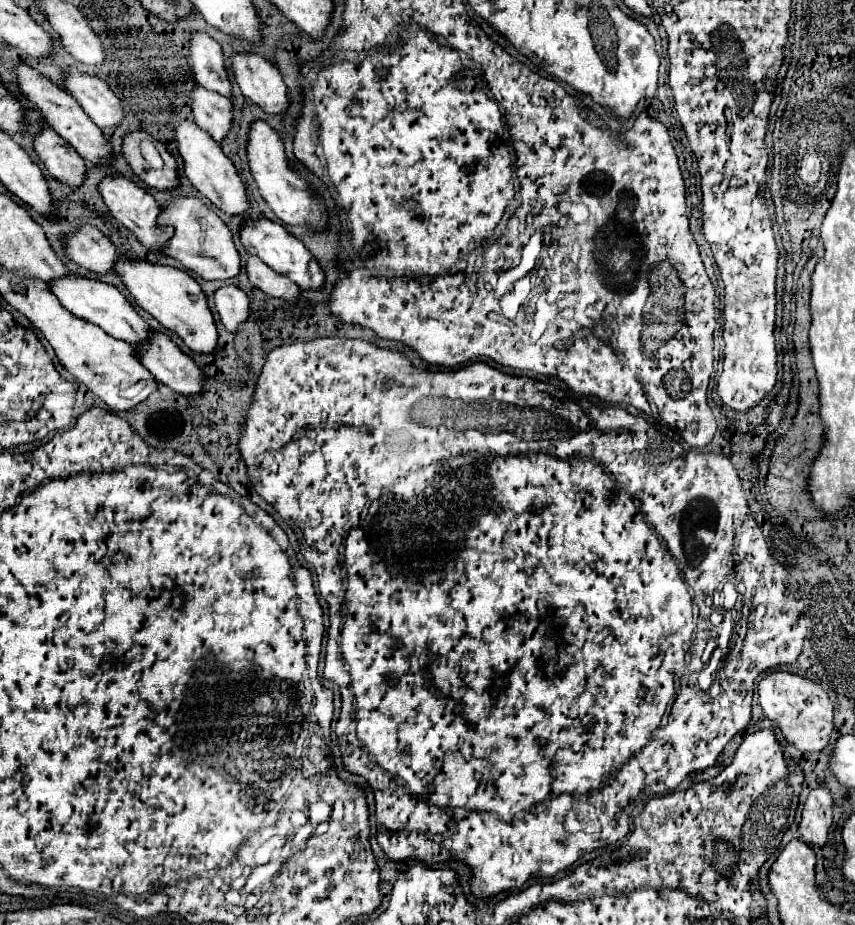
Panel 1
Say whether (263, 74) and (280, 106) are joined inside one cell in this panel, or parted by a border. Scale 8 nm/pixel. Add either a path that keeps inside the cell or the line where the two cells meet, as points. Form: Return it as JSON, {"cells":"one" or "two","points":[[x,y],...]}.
{"cells":"one","points":[[273,89]]}

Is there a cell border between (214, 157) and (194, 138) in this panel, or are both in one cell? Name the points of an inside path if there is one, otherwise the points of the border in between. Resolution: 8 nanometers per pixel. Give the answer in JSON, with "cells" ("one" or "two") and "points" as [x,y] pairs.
{"cells":"one","points":[[204,148]]}

